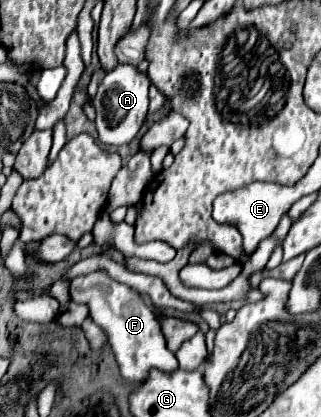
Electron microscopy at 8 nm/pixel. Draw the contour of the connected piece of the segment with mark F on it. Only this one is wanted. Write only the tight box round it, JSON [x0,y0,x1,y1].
[70,271,178,383]

